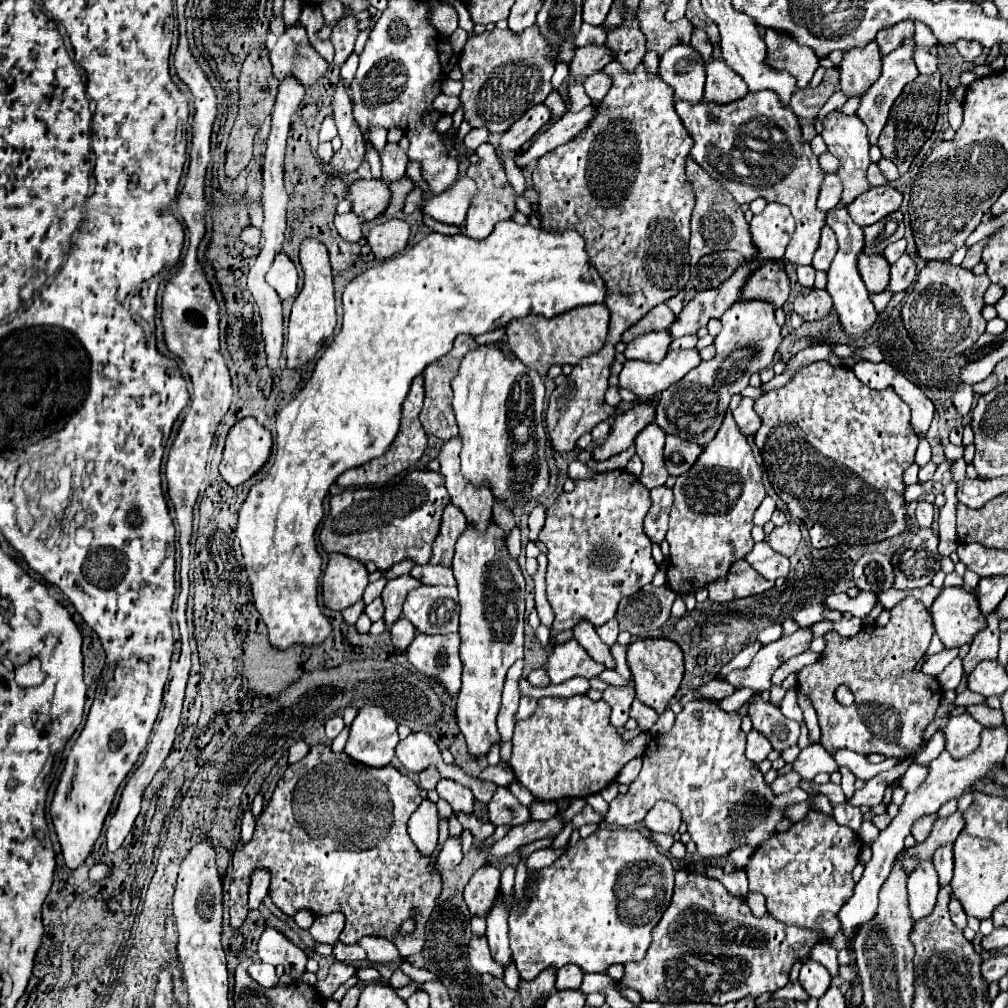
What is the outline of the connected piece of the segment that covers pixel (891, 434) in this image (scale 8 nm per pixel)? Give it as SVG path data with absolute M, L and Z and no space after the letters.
M816 361L802 367L784 387L772 389L756 399L754 411L762 419L754 443L760 449L768 479L786 503L788 513L808 527L812 547L878 543L906 531L906 485L902 473L914 463L918 437L910 427L910 407L892 387L874 391L866 387L852 369Z

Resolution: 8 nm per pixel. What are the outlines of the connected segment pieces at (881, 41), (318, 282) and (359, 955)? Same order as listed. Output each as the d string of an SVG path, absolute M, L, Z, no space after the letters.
M912 21L896 23L896 27L888 27L888 29L880 31L880 35L876 35L876 43L880 47L880 53L888 55L896 47L900 47L904 35L914 35L914 23Z
M304 239L300 243L300 267L304 271L304 287L292 303L290 323L288 323L288 343L286 343L286 367L296 369L306 365L322 349L324 341L332 335L336 327L336 307L334 307L334 283L332 269L326 247L316 239Z
M336 943L332 949L332 955L336 961L348 963L348 961L364 961L366 959L366 951L360 945L344 945L344 943Z

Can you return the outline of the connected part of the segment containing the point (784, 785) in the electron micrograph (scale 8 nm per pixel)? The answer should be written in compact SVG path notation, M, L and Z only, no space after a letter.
M788 771L786 775L778 777L778 779L770 785L770 789L772 789L774 795L782 795L782 793L788 793L788 791L792 791L794 787L798 787L798 783L800 783L800 775L798 775L796 771Z

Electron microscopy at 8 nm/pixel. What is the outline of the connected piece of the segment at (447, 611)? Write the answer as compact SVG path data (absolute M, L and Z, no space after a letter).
M422 585L408 593L404 617L420 633L458 633L458 603L456 587Z

